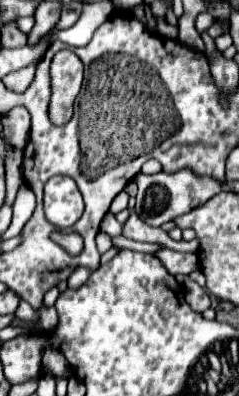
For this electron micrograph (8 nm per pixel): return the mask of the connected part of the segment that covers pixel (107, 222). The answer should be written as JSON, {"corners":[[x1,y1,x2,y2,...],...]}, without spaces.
{"corners":[[110,211,104,216,100,224,100,230,106,232,110,237,121,235,122,225,117,221]]}

